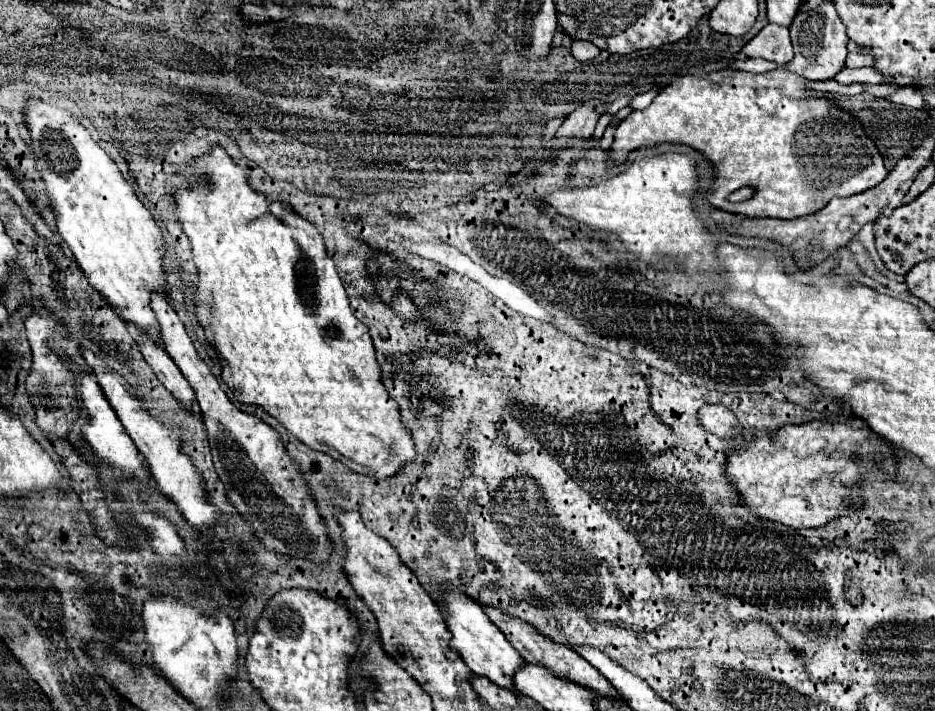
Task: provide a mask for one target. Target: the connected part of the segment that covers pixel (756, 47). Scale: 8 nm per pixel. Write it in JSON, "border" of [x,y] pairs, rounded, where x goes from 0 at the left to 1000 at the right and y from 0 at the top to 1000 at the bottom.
{"border":[[[820,32],[801,60],[795,63],[793,75],[797,75],[799,80],[814,80],[829,89],[844,89],[848,83],[844,41],[840,35]]]}

